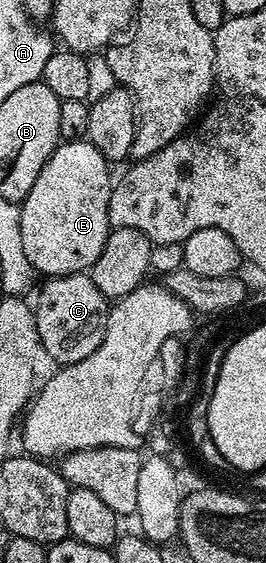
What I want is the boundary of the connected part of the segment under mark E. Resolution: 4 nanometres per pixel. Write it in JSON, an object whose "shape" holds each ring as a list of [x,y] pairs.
{"shape":[[[87,138],[66,140],[57,144],[46,166],[42,166],[38,182],[34,182],[30,194],[19,205],[23,249],[41,277],[69,276],[75,272],[87,273],[98,254],[102,254],[102,246],[110,231],[108,207],[114,187],[114,176],[108,173],[108,169],[108,160]]]}

